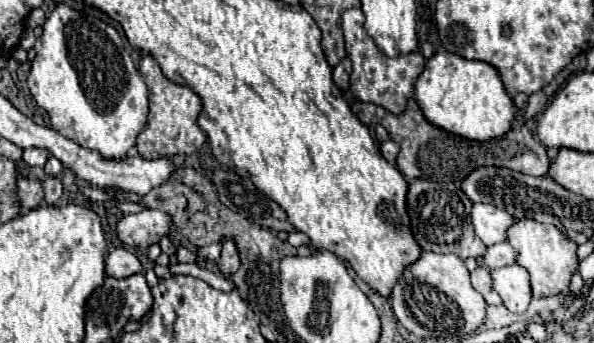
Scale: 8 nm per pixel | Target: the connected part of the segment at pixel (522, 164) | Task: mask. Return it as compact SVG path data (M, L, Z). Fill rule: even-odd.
M413 98L409 100L407 110L399 116L389 114L385 108L377 104L365 104L365 102L355 102L353 112L363 124L381 124L387 128L387 132L391 134L391 140L395 140L401 146L401 152L397 156L397 168L409 182L417 178L433 180L433 182L455 182L455 180L467 178L473 172L473 168L481 168L481 166L509 168L509 170L517 170L533 176L545 176L549 170L549 156L545 146L537 142L525 126L517 126L511 132L487 142L475 142L429 124L417 100Z

